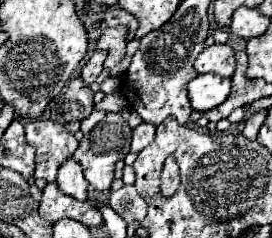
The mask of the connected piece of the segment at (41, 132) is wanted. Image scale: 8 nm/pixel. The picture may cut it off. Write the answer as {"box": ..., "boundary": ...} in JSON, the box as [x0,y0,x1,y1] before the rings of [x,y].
{"box":[26,120,78,182],"boundary":[[[30,120],[26,124],[26,140],[36,148],[34,178],[54,182],[58,168],[78,148],[78,140],[62,124],[52,120]]]}

